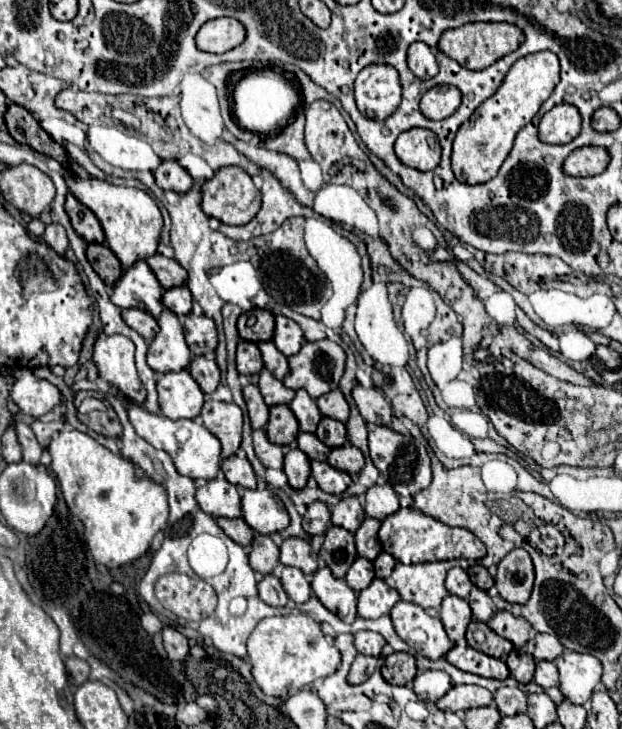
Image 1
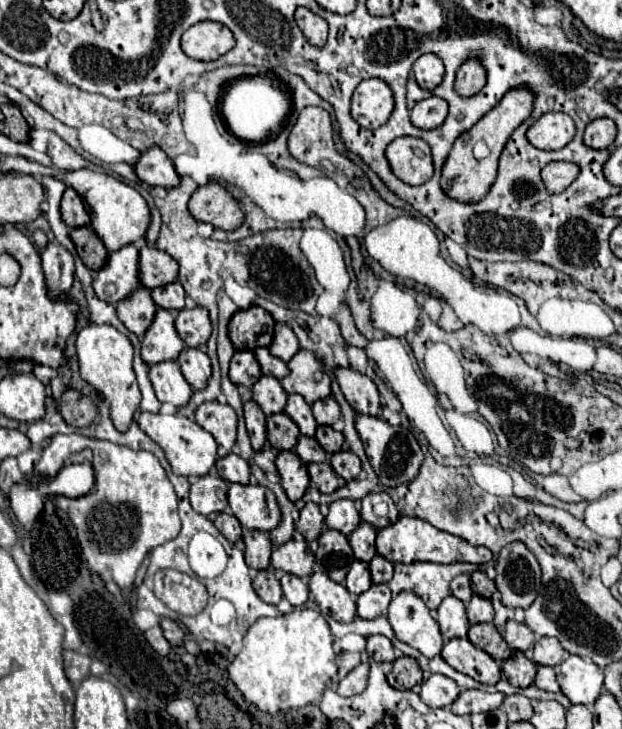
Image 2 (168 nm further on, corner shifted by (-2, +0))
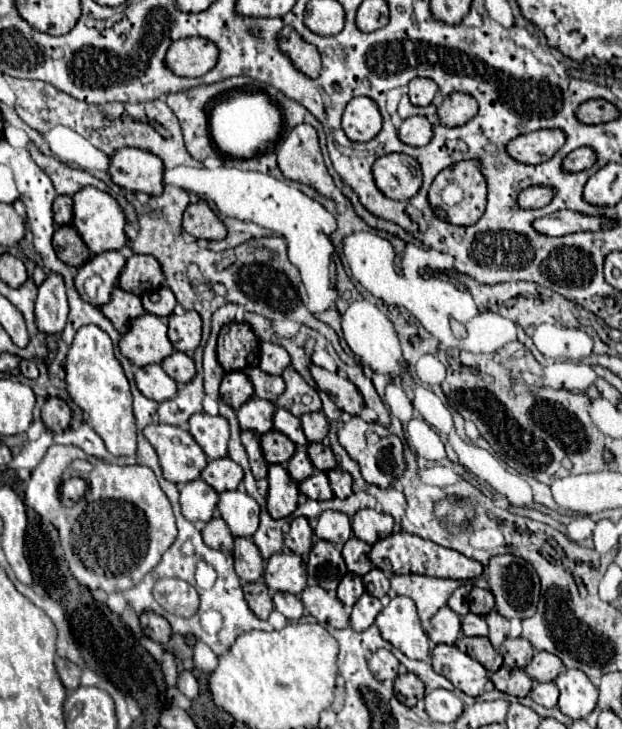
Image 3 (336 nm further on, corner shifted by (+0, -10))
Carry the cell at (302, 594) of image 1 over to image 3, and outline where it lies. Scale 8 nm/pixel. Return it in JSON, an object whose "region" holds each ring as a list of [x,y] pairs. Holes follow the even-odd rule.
{"region":[[[275,592],[273,594],[273,604],[275,604],[275,610],[279,610],[289,620],[299,620],[301,614],[303,614],[303,602],[295,594]]]}

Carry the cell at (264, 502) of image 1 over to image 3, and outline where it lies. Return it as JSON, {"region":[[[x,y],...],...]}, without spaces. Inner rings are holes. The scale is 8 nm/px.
{"region":[[[233,490],[219,494],[217,510],[231,528],[233,536],[253,536],[259,528],[259,504],[245,492]]]}

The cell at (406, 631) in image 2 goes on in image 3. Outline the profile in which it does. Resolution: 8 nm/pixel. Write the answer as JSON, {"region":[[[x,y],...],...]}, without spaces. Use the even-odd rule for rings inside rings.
{"region":[[[395,596],[377,616],[381,636],[411,660],[427,662],[431,658],[429,636],[421,628],[415,602],[407,596]]]}

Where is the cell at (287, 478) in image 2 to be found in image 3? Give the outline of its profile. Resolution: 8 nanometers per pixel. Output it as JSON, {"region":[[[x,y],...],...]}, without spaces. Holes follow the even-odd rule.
{"region":[[[281,464],[269,466],[269,494],[267,508],[273,518],[289,518],[297,508],[299,484],[289,476]]]}

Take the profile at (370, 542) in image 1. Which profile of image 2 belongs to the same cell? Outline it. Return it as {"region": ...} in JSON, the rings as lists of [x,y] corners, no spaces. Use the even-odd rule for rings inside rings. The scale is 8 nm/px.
{"region":[[[361,522],[361,524],[347,536],[357,560],[369,562],[369,560],[377,554],[375,536],[377,536],[377,530],[375,530],[371,524],[367,524],[367,522]]]}

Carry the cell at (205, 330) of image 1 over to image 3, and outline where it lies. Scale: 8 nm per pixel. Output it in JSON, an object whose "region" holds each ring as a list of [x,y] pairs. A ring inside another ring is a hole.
{"region":[[[193,310],[185,312],[183,316],[171,314],[169,316],[169,340],[171,340],[173,348],[179,350],[179,352],[193,352],[201,342],[201,316]]]}

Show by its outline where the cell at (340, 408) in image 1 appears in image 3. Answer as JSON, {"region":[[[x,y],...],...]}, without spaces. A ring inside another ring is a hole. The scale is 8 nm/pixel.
{"region":[[[323,412],[303,414],[301,424],[303,424],[303,432],[305,432],[307,442],[321,442],[329,432],[329,422]]]}

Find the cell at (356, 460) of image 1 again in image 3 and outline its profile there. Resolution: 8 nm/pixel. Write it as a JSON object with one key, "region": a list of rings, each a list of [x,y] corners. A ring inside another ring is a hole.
{"region":[[[333,468],[333,470],[329,470],[327,472],[327,476],[329,476],[329,484],[331,484],[331,488],[333,488],[333,494],[337,496],[337,498],[347,498],[347,496],[351,496],[351,486],[353,486],[353,478],[351,478],[351,474],[347,474],[345,470],[341,470],[341,468]]]}

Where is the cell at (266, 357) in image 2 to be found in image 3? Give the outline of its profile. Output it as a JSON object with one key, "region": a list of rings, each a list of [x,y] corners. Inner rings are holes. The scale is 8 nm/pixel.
{"region":[[[257,366],[245,368],[245,374],[251,378],[251,384],[255,388],[255,396],[259,396],[259,398],[275,402],[285,390],[285,382],[283,382],[281,376],[267,374],[261,368],[257,368]]]}

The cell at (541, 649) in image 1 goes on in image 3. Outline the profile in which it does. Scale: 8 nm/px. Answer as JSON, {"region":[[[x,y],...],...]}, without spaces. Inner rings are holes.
{"region":[[[537,652],[525,668],[525,672],[537,682],[553,682],[563,670],[563,662],[551,652]]]}

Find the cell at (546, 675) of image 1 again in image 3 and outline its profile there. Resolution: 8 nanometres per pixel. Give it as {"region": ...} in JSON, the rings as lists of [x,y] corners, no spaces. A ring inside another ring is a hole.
{"region":[[[535,682],[533,690],[531,690],[531,698],[545,708],[553,708],[553,706],[557,706],[559,690],[557,690],[555,682]]]}

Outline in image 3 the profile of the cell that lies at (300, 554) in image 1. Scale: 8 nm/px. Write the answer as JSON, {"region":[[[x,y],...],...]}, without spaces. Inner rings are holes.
{"region":[[[279,552],[267,560],[265,566],[265,584],[269,590],[277,592],[303,592],[307,582],[307,568],[301,556],[293,552]]]}

